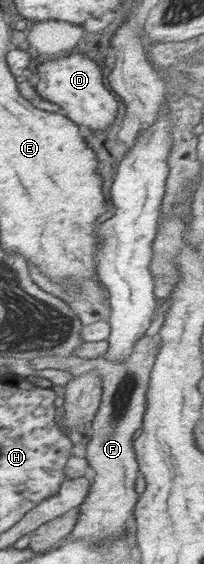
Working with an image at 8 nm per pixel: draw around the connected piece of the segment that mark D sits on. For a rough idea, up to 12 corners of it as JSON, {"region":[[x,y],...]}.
{"region":[[95,60],[37,67],[36,92],[75,124],[105,131],[118,102]]}

